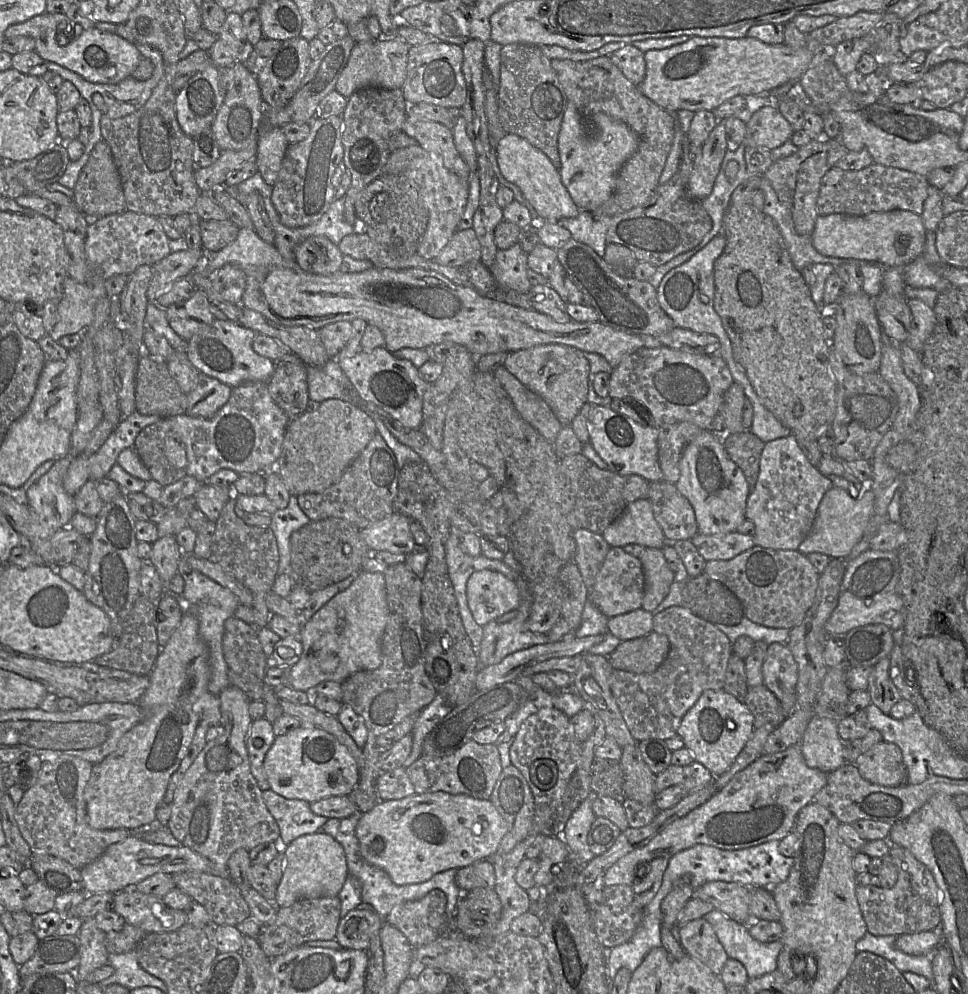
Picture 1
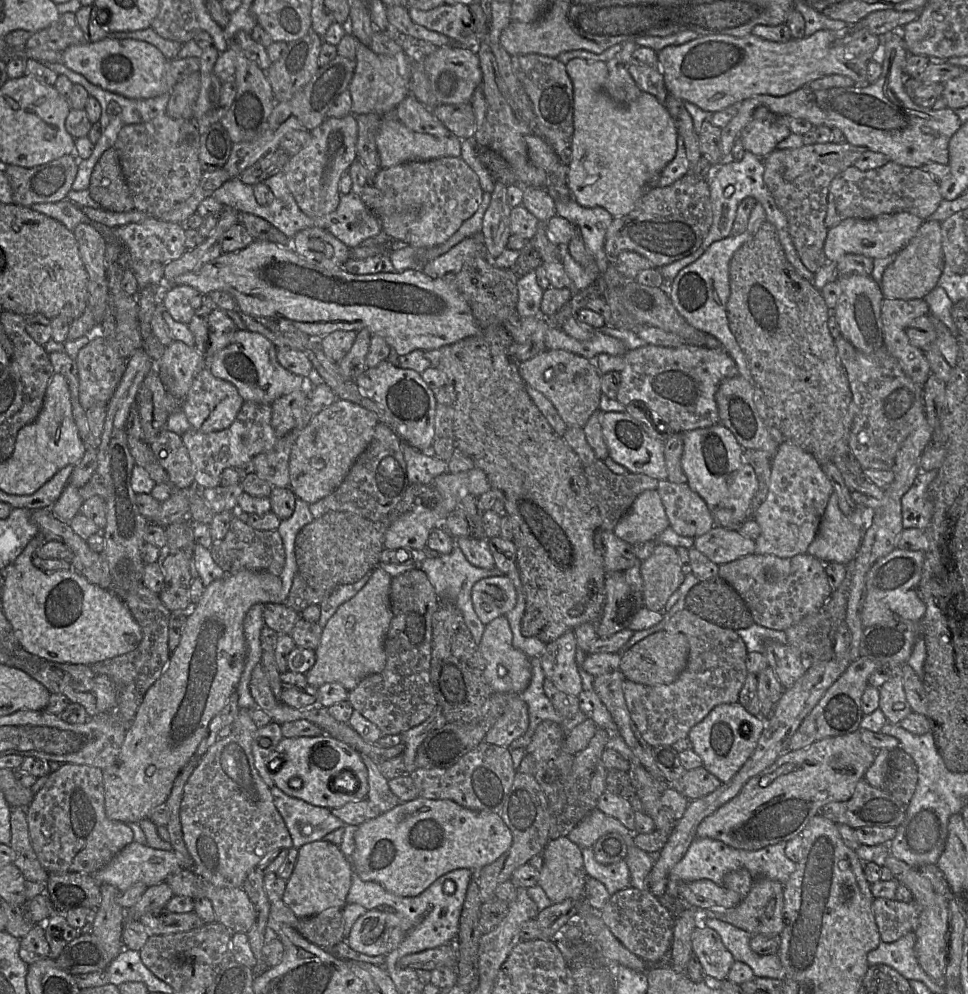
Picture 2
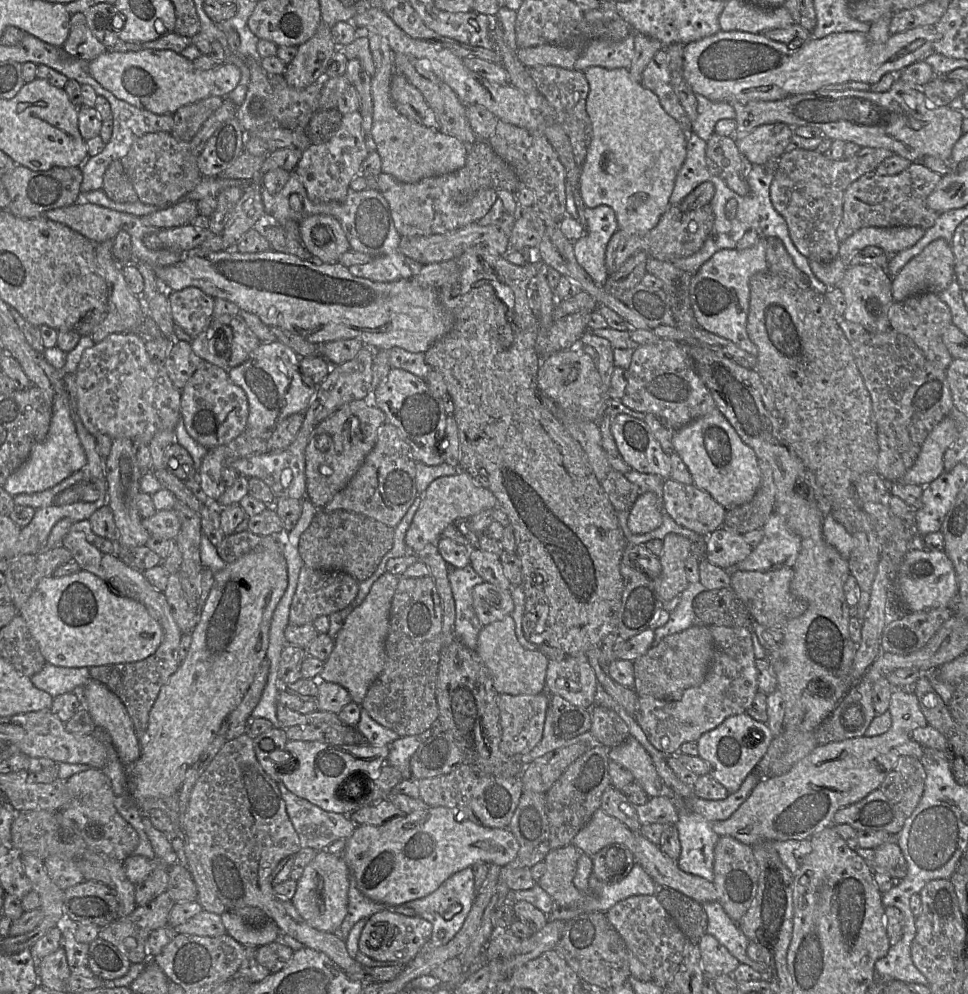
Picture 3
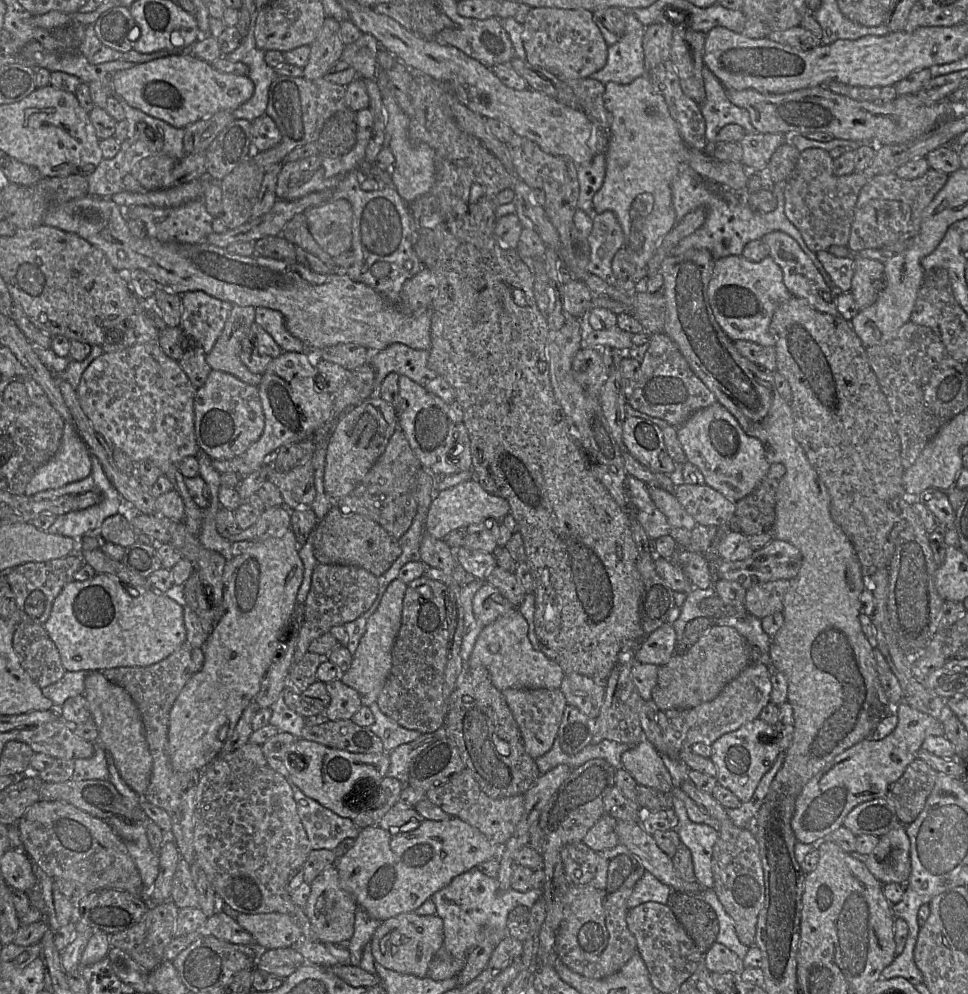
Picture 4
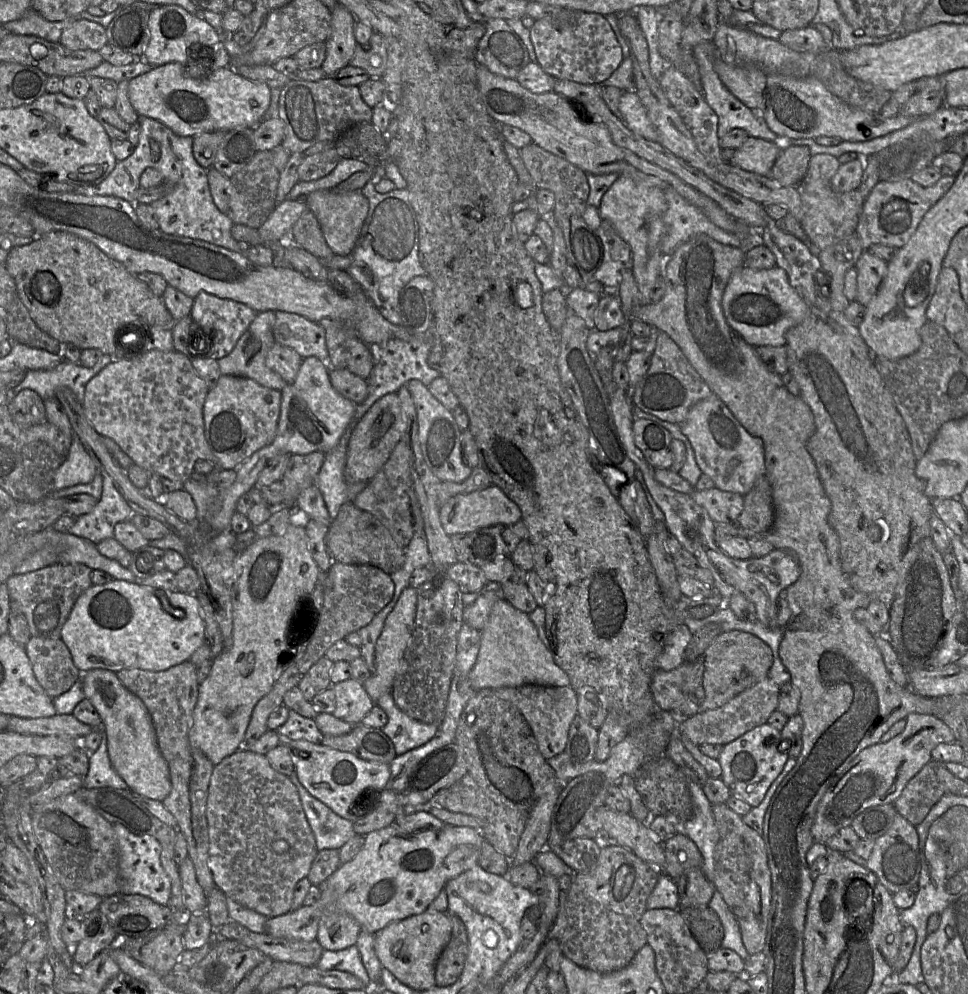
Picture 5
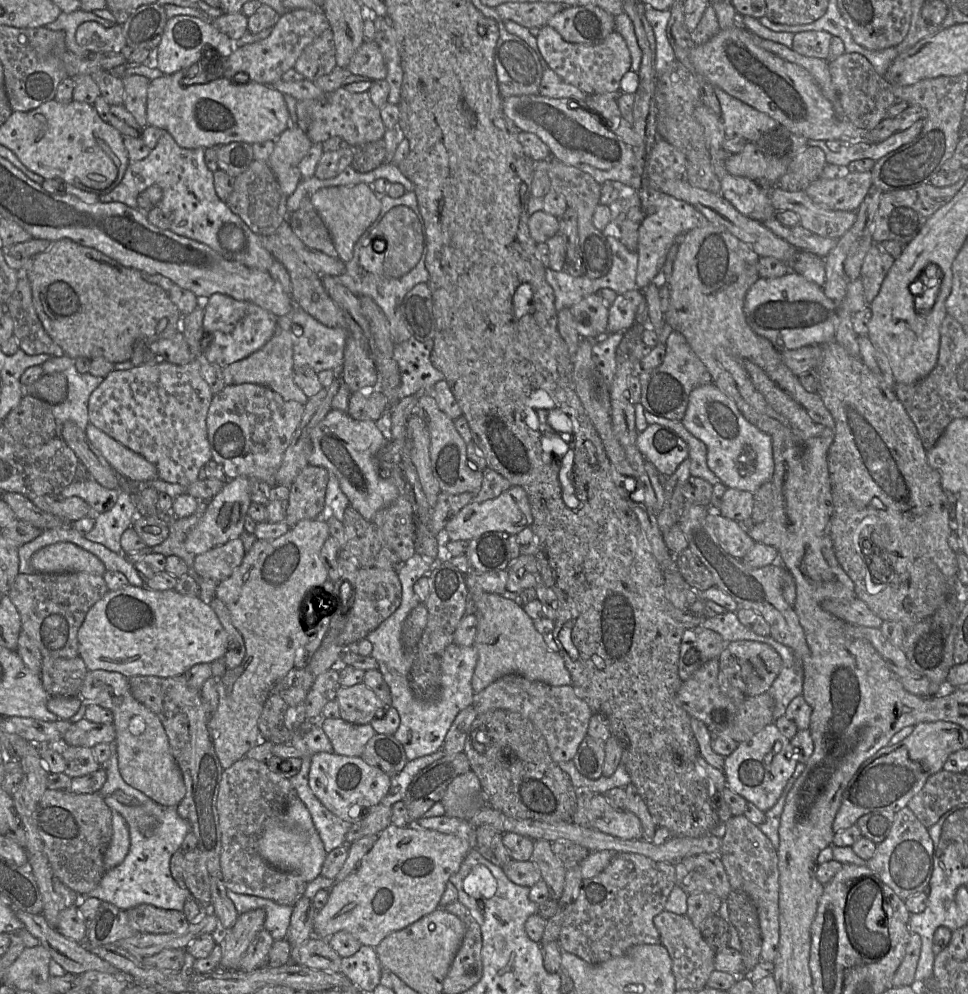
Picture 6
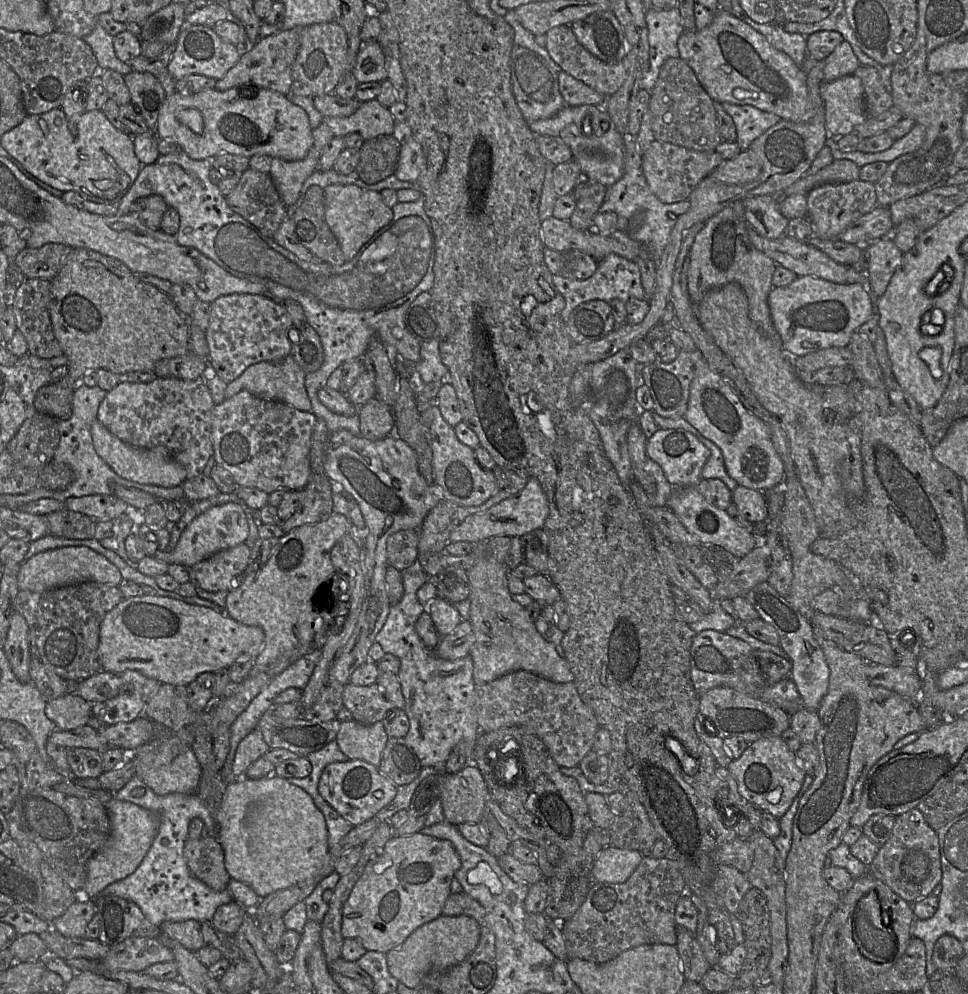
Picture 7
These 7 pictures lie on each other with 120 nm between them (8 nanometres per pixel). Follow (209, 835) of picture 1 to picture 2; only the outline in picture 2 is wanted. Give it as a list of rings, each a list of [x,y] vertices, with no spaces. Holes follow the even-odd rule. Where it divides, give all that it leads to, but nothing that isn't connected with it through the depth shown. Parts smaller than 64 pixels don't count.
[[[240,708],[231,726],[231,733],[208,748],[188,778],[180,806],[180,820],[184,842],[194,860],[193,870],[215,886],[242,888],[248,873],[257,868],[267,853],[290,849],[293,842],[275,807],[270,788],[255,768],[252,744],[258,728],[251,718],[251,710]]]

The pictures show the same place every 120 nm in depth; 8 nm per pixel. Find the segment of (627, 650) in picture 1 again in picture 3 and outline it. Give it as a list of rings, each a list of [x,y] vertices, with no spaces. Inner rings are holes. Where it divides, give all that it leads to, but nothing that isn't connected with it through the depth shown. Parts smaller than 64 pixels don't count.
[[[696,625],[682,632],[664,637],[633,662],[634,687],[638,696],[651,696],[660,700],[677,701],[688,688],[701,685],[714,655],[714,642],[710,629]]]

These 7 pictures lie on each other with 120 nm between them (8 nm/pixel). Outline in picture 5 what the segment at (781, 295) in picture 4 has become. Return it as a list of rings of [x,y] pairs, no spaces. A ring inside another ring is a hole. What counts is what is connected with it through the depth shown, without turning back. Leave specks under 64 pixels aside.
[[[745,265],[737,269],[724,290],[721,305],[728,324],[753,347],[784,346],[786,332],[811,314],[779,266],[755,270]]]

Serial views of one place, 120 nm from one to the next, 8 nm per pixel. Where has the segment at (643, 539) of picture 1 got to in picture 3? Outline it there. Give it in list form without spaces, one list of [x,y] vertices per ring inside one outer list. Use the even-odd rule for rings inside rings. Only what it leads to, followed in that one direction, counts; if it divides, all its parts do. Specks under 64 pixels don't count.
[[[650,491],[641,493],[629,510],[627,525],[633,534],[646,534],[663,521],[662,502]]]

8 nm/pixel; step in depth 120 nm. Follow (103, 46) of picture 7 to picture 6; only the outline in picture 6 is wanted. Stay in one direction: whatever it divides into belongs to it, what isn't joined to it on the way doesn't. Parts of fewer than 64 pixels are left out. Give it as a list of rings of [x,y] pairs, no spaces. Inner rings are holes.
[[[79,9],[71,13],[62,12],[54,22],[49,23],[45,27],[50,30],[65,32],[65,45],[68,51],[78,55],[88,55],[92,52],[78,45],[75,39],[75,33],[79,25],[89,21],[96,22],[105,28],[116,25],[115,22],[100,18],[92,12],[86,12]]]

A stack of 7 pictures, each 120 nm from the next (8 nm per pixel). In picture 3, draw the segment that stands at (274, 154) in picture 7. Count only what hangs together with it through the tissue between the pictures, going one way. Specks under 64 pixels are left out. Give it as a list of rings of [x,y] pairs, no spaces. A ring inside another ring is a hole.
[[[155,49],[128,52],[107,50],[89,62],[89,72],[118,99],[159,115],[173,115],[182,106],[211,96],[225,98],[241,80],[241,72],[234,64],[224,62],[217,69],[201,71],[180,53]]]

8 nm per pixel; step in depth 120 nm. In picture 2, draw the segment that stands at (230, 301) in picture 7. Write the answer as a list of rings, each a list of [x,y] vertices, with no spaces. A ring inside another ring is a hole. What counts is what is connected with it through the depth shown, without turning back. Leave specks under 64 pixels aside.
[[[173,284],[160,296],[163,309],[177,322],[188,325],[204,295],[189,285]]]

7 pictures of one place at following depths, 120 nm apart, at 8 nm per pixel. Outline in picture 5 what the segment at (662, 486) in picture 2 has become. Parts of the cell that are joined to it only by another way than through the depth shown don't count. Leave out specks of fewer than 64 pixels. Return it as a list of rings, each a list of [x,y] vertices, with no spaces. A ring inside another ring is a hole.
[[[716,487],[697,490],[690,494],[694,501],[702,506],[712,521],[735,524],[744,506],[744,497],[738,493],[722,491]]]

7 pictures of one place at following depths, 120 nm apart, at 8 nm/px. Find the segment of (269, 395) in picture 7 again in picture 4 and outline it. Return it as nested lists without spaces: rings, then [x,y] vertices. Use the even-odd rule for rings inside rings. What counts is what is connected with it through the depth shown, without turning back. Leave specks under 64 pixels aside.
[[[233,305],[230,314],[225,322],[222,333],[215,342],[213,348],[205,355],[207,363],[212,369],[230,373],[243,382],[257,385],[261,380],[261,374],[251,372],[241,361],[241,342],[246,336],[250,327],[255,322],[255,307]]]

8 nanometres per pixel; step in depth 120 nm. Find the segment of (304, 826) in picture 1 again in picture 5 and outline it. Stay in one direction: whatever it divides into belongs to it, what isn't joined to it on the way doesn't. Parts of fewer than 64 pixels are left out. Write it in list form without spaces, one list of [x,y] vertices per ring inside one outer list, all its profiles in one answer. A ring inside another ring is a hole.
[[[295,772],[290,781],[296,787],[306,819],[313,832],[318,851],[340,849],[356,833],[353,823],[334,813],[324,803],[313,797],[301,784]]]

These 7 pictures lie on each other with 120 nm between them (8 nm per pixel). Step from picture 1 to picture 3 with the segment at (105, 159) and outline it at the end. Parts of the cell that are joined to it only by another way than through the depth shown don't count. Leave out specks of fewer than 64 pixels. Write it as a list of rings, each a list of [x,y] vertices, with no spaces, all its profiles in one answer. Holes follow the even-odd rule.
[[[114,160],[107,167],[103,176],[102,190],[118,203],[135,203],[138,196],[129,180],[120,160]]]

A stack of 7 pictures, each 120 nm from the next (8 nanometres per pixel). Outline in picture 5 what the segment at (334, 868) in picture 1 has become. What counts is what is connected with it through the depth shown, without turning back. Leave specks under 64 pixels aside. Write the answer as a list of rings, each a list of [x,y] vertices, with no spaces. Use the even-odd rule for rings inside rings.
[[[346,913],[324,914],[316,940],[325,950],[343,950],[356,944],[361,929],[357,920]]]

